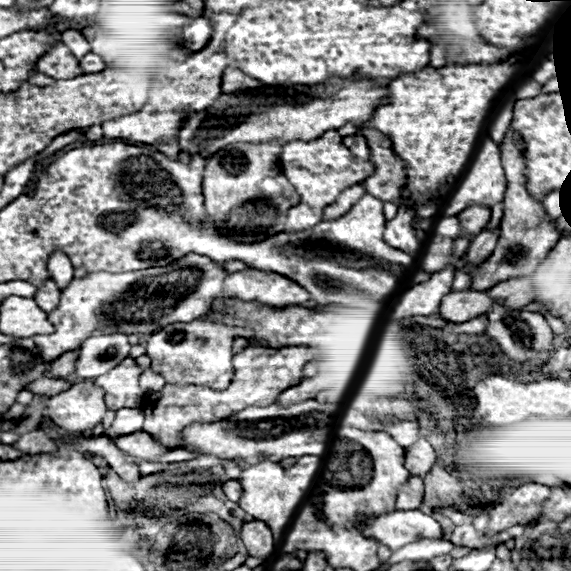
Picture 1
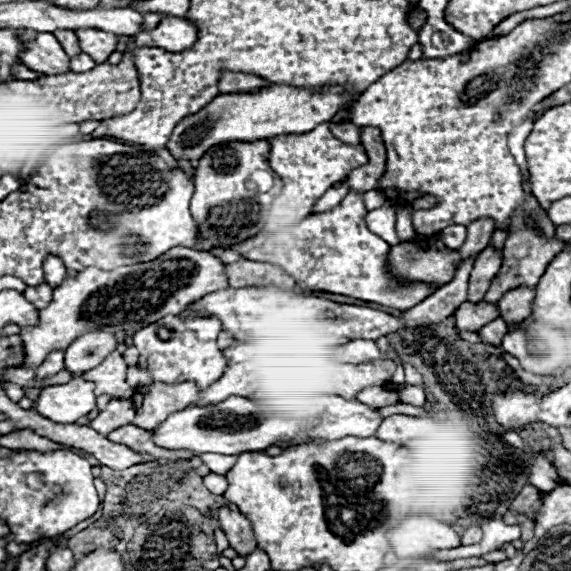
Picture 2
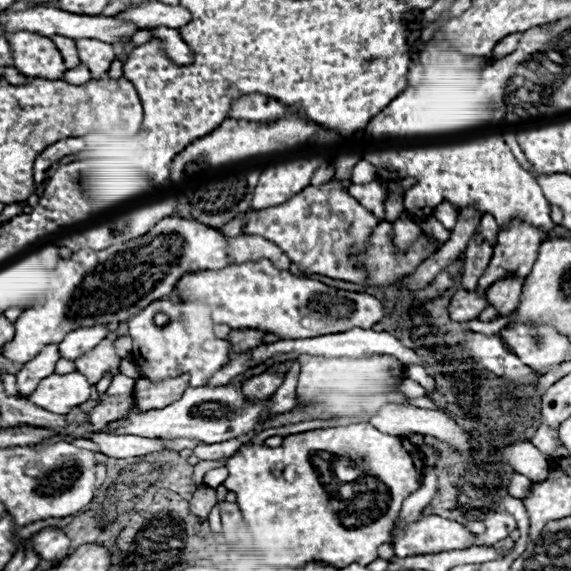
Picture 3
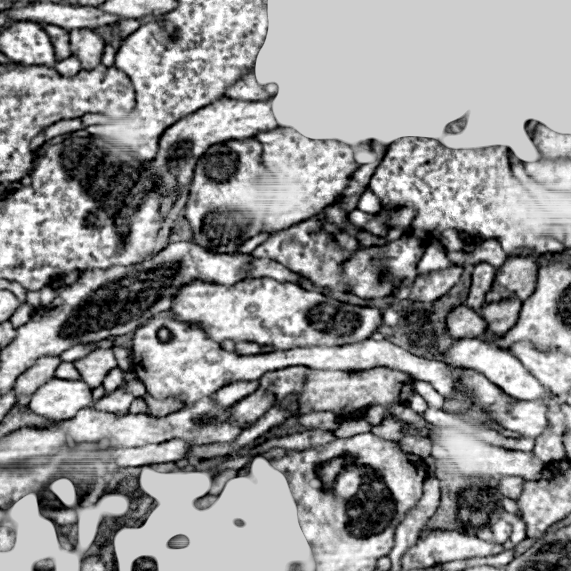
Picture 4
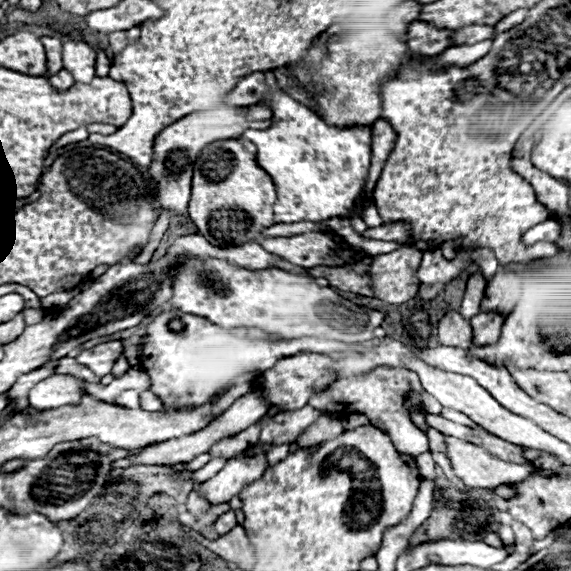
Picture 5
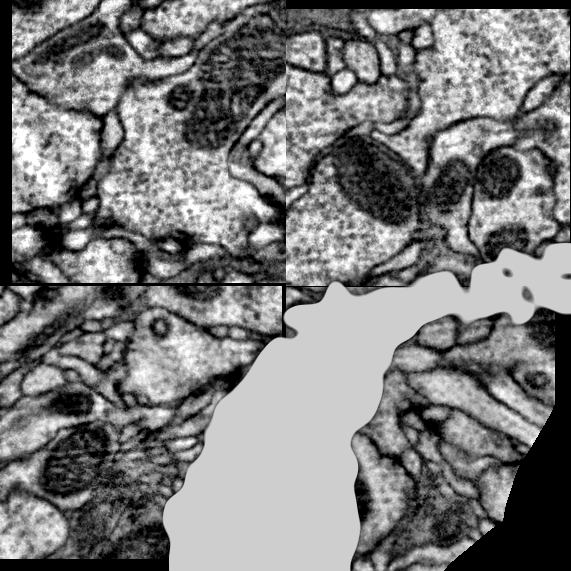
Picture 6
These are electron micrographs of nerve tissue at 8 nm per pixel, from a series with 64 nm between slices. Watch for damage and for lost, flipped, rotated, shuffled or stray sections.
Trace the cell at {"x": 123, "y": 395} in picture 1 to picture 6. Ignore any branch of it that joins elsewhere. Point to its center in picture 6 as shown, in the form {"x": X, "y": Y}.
{"x": 89, "y": 347}

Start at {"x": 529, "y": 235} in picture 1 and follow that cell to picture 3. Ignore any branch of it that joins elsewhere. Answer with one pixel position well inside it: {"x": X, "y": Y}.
{"x": 517, "y": 248}

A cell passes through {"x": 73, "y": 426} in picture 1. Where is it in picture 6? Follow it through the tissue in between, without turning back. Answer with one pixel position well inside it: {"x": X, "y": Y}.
{"x": 42, "y": 379}

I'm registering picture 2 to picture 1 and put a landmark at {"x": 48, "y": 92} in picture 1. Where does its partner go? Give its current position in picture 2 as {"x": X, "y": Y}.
{"x": 43, "y": 89}

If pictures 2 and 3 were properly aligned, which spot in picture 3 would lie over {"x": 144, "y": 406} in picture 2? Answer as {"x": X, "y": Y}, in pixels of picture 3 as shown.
{"x": 141, "y": 397}

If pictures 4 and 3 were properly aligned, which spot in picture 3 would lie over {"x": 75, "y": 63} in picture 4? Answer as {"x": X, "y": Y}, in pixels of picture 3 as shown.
{"x": 78, "y": 74}

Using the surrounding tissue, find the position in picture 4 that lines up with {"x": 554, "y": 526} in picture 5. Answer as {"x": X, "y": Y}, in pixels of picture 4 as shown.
{"x": 548, "y": 520}

